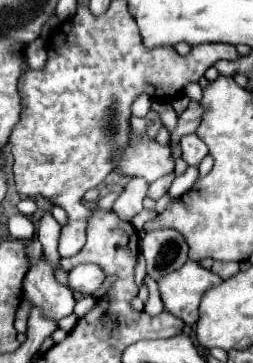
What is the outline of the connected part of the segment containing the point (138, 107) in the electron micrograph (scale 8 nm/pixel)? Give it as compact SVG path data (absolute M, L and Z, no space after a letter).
M140 95L134 103L132 103L132 115L134 117L146 117L146 113L150 111L152 99L148 95Z

